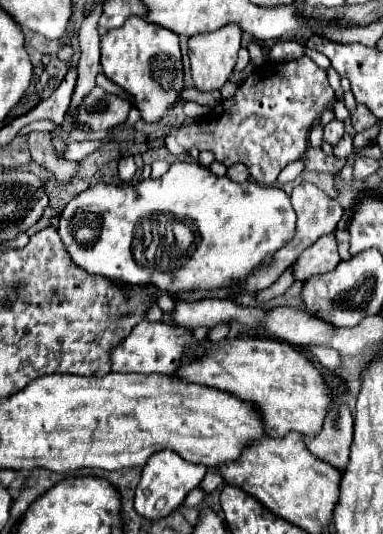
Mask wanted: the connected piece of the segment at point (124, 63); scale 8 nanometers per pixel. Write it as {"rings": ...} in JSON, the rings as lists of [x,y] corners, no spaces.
{"rings":[[[131,16],[121,28],[109,30],[101,38],[101,66],[107,78],[119,84],[135,98],[145,122],[159,120],[183,88],[183,64],[179,50],[179,36],[163,26],[151,26],[141,16]]]}

